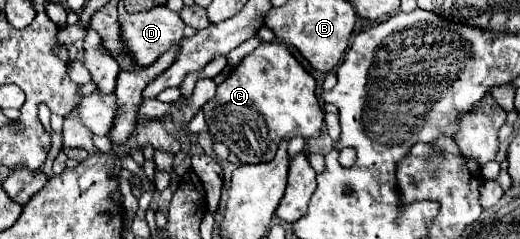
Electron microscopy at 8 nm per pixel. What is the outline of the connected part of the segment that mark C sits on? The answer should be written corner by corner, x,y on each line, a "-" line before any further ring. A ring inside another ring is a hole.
261,43
253,53
249,53
217,87
217,93
211,101
205,103
205,119
209,133
221,139
231,153
237,155
241,163
267,163
275,157
275,151
281,141
291,137
319,139
323,127
323,109
315,93
315,79
303,69
303,65
291,55
285,43

